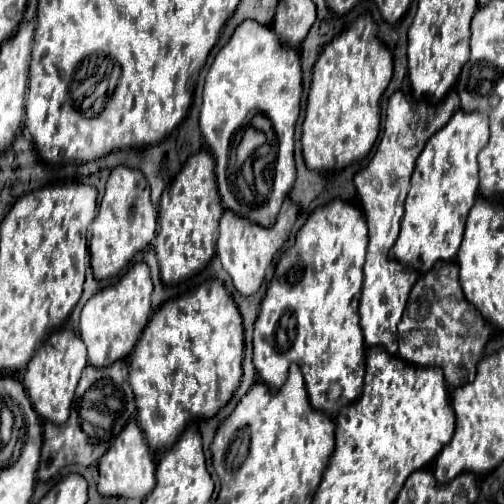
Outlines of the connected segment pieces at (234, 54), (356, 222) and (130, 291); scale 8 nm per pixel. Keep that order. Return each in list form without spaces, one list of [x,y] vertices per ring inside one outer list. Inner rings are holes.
[[[245,20],[239,24],[231,36],[231,40],[217,52],[203,92],[203,108],[201,108],[201,134],[205,146],[215,158],[215,174],[219,184],[219,194],[223,206],[233,210],[237,216],[245,216],[261,226],[273,224],[283,200],[289,196],[295,184],[295,124],[301,112],[301,94],[303,94],[303,78],[301,78],[301,62],[299,54],[293,48],[283,46],[277,40],[277,34],[269,26],[261,26],[253,20]],[[263,146],[263,162],[255,162],[257,150]]]
[[[333,200],[307,218],[295,244],[281,254],[253,332],[253,364],[259,380],[271,390],[279,390],[285,384],[289,366],[297,362],[313,408],[335,414],[361,396],[365,344],[357,310],[365,252],[367,222],[361,208]],[[333,382],[343,386],[343,394],[335,402],[327,398],[327,388]]]
[[[137,262],[115,286],[107,286],[101,292],[97,292],[89,302],[85,304],[81,312],[81,340],[87,346],[87,362],[93,368],[105,368],[105,364],[113,364],[113,360],[125,360],[145,324],[151,318],[151,276],[149,276],[149,266],[145,262]]]

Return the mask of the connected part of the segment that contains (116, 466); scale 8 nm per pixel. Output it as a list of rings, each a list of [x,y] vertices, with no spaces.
[[[129,422],[123,432],[115,438],[111,448],[99,460],[99,484],[97,492],[101,496],[117,496],[117,498],[139,498],[143,500],[155,484],[155,460],[151,456],[149,446],[145,444],[143,432],[135,422]]]

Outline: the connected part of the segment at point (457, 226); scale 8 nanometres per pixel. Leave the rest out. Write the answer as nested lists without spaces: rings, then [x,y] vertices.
[[[455,112],[449,124],[435,132],[421,156],[417,158],[411,190],[405,200],[405,216],[401,220],[399,236],[391,248],[391,254],[403,266],[413,266],[417,272],[427,274],[439,260],[451,262],[457,256],[463,240],[465,220],[471,206],[477,200],[479,164],[477,154],[489,140],[489,122],[479,112]]]

